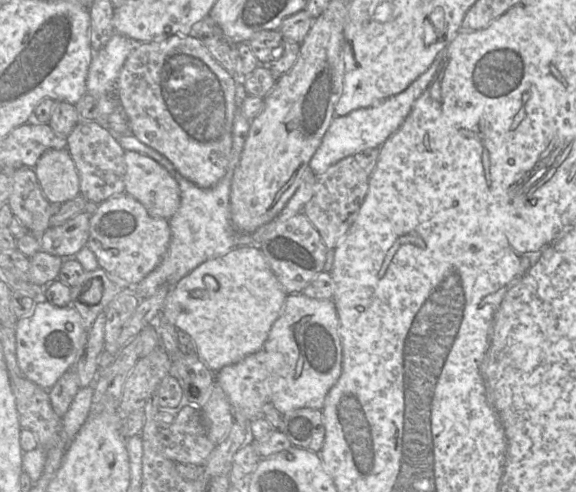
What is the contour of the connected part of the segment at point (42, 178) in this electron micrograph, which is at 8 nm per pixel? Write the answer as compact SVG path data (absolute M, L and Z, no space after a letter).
M67 149L47 150L33 169L52 205L61 205L80 195L79 176Z

